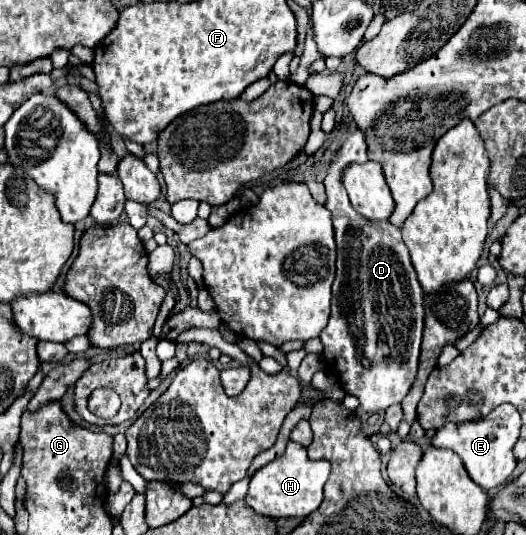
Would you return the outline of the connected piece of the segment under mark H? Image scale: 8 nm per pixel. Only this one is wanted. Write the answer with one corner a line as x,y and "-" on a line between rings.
288,441
288,447
282,457
270,461
250,479
250,489
246,495
246,505
250,505
256,513
278,519
284,515
306,517
316,511
322,503
322,489
330,475
328,461
310,461
306,455
306,447
300,443

